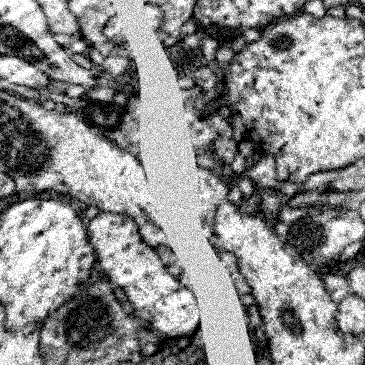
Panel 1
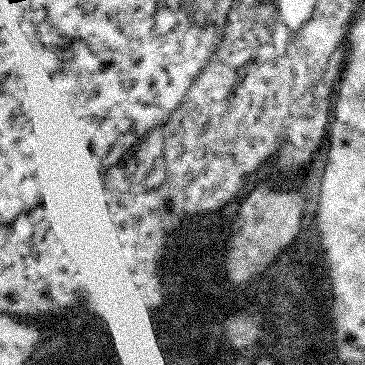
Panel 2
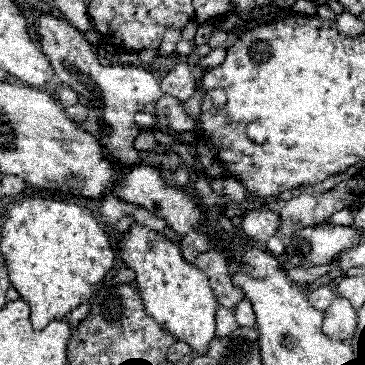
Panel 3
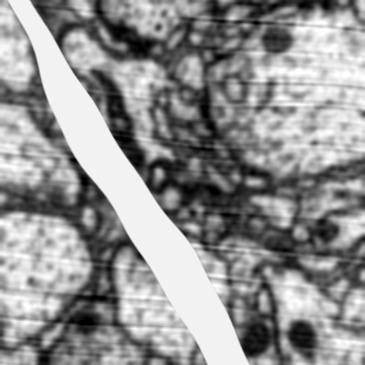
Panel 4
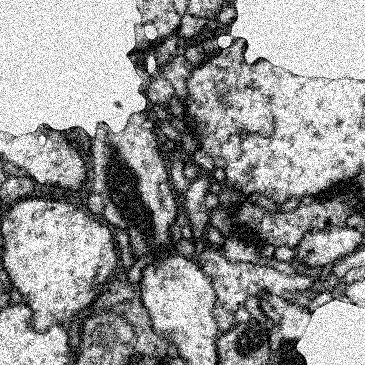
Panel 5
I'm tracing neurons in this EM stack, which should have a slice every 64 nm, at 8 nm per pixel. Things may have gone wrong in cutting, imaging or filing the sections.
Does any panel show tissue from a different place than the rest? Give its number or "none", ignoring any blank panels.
2

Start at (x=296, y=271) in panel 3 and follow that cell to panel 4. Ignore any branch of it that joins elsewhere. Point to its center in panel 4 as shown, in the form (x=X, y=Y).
(x=316, y=264)

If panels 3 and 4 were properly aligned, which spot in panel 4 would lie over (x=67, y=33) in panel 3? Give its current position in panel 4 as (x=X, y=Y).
(x=75, y=28)

